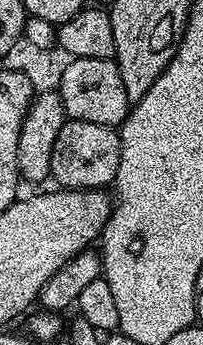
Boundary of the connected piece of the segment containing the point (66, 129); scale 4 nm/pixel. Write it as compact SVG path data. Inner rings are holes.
M67 119L60 134L56 134L56 144L52 146L52 166L50 175L59 189L101 188L113 185L116 170L120 166L121 135L108 126L96 126L96 122L80 122Z

